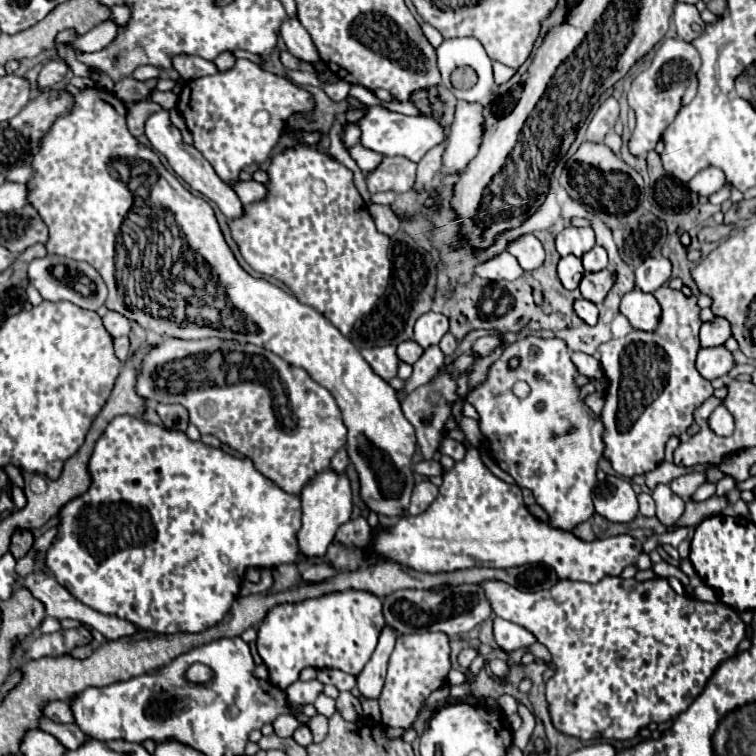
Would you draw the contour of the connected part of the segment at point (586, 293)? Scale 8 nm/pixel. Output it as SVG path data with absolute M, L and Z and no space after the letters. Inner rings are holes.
M601 270L593 274L587 272L579 284L579 290L585 300L591 300L593 304L601 304L611 286L613 286L613 272Z

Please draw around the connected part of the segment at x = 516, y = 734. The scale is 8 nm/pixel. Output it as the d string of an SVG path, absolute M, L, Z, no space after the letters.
M518 704L518 714L523 720L521 728L513 731L513 743L522 751L525 749L532 737L535 728L535 717L524 705Z

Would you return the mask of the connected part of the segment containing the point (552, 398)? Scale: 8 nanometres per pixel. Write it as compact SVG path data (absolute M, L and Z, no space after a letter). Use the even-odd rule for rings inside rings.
M527 336L519 340L513 346L507 346L501 354L501 358L489 368L489 378L483 386L475 388L469 396L467 402L471 402L477 412L481 414L481 432L487 436L491 454L495 462L515 478L519 486L527 486L537 504L547 512L549 526L555 526L557 530L567 530L571 532L575 526L583 524L587 518L593 516L593 500L591 492L597 482L595 472L597 472L597 462L603 456L603 424L599 418L583 404L579 398L579 390L573 386L573 378L577 376L577 368L573 366L569 358L569 348L563 340L559 338L537 338L537 336ZM517 356L521 360L521 366L517 370L509 370L507 360ZM517 380L523 380L531 386L529 396L519 398L513 394L513 384ZM537 402L543 402L545 408L537 410Z

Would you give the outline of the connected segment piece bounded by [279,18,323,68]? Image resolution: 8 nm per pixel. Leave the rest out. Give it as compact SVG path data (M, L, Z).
M293 18L283 20L283 26L279 26L279 34L281 34L281 38L287 44L287 50L291 54L295 54L301 60L313 62L317 68L323 66L313 42L311 42L311 36L307 34L307 30L297 20L293 20Z

